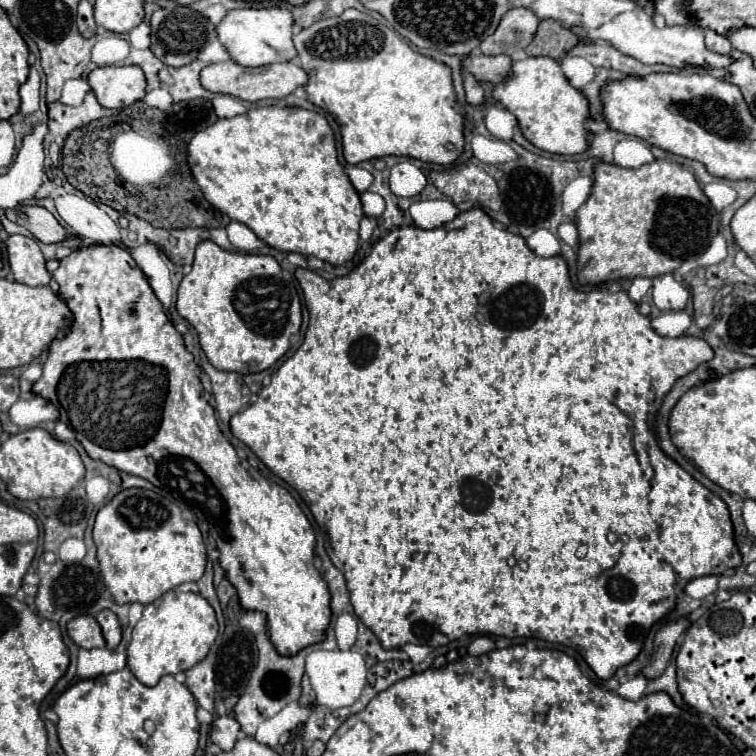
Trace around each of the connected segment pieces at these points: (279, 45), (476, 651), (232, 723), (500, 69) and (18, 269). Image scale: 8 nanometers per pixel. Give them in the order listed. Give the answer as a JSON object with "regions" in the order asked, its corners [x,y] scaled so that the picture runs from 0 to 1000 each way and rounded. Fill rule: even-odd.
{"regions":[[[[378,9],[354,12],[310,12],[286,33],[288,54],[299,62],[304,75],[320,89],[357,89],[357,83],[386,81],[392,62],[386,57],[386,17]]],[[[630,843],[630,845],[622,851],[619,861],[622,861],[624,866],[640,866],[640,864],[651,861],[653,856],[656,856],[656,853],[653,853],[653,845],[648,845],[648,843]]],[[[286,948],[280,962],[278,962],[278,978],[294,991],[294,993],[304,993],[315,978],[315,954],[310,948]]],[[[619,73],[611,81],[614,97],[622,97],[632,107],[646,107],[646,110],[653,110],[653,112],[661,110],[664,104],[669,104],[675,86],[677,86],[677,78],[672,73],[656,73],[656,75]]],[[[13,311],[8,316],[8,332],[19,372],[32,377],[63,377],[66,361],[61,358],[61,343],[45,316]]]]}

